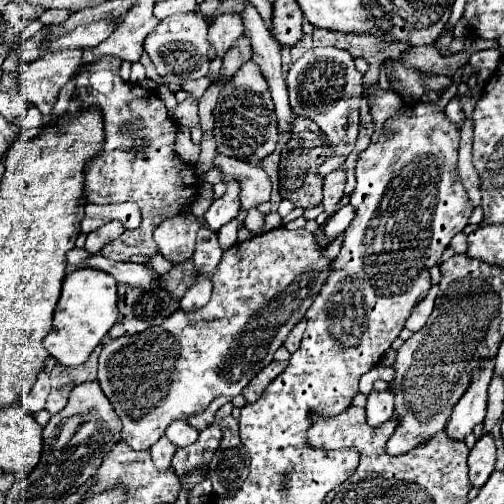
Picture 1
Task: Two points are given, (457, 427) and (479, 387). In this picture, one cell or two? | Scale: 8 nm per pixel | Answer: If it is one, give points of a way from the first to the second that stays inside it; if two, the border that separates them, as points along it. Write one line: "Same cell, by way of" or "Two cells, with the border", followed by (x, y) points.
Same cell, by way of (466, 402)

